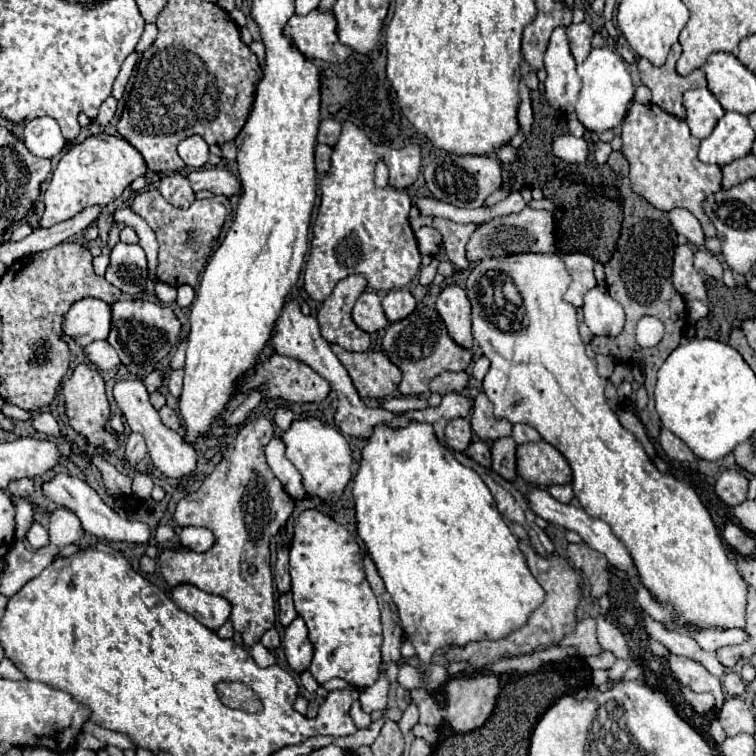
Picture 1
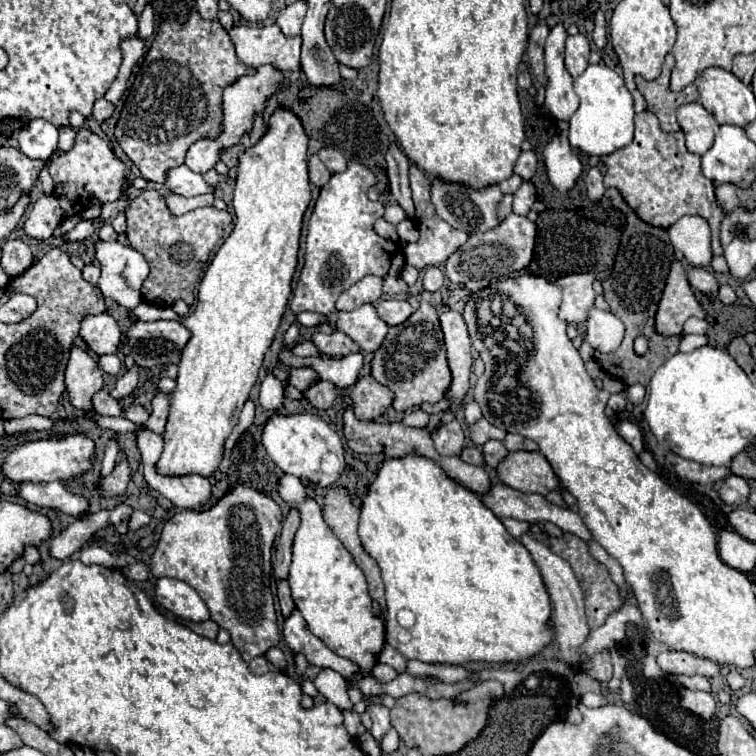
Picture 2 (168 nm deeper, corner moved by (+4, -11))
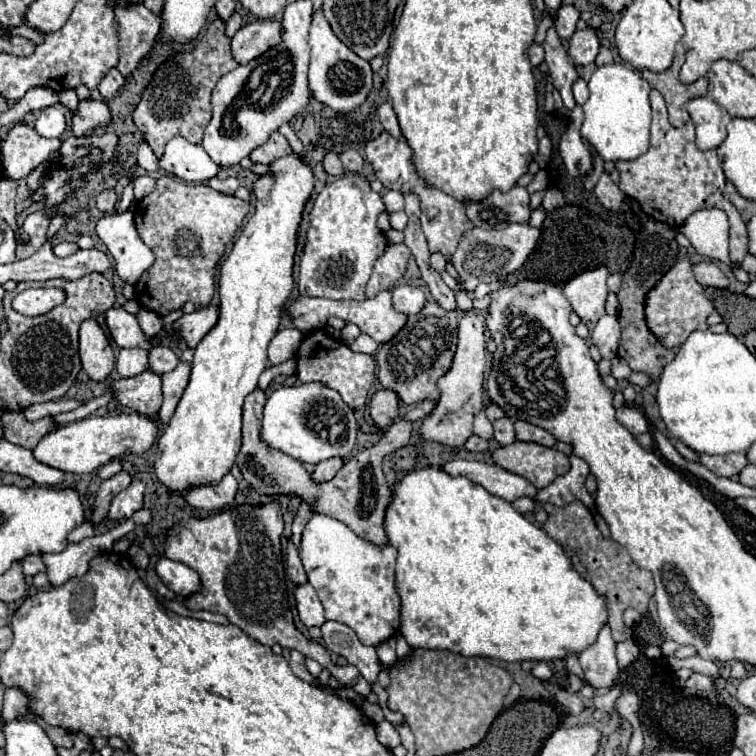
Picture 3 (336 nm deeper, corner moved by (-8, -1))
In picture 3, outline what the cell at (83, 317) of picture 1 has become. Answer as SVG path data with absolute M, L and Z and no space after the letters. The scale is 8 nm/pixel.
M110 308L106 312L106 324L110 330L112 340L118 344L118 348L146 348L150 350L156 340L148 340L144 332L138 326L138 320L134 314L126 312L124 308Z

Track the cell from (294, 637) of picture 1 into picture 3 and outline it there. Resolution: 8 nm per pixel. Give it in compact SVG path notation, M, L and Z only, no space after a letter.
M310 584L298 586L296 592L294 592L294 598L296 598L296 604L298 604L300 620L302 620L302 624L304 624L306 628L322 626L322 624L326 622L322 602L320 602L316 590L314 590Z

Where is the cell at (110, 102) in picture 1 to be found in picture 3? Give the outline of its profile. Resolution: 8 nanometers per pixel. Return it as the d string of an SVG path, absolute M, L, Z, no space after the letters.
M112 68L112 70L102 78L102 82L98 84L98 92L102 94L104 100L112 100L112 98L116 98L116 96L122 92L124 84L126 84L124 76L122 76L116 68Z

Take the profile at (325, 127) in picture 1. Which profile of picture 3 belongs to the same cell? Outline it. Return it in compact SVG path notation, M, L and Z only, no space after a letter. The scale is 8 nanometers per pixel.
M344 150L344 152L340 154L340 160L342 160L346 172L354 172L354 174L360 172L360 170L362 170L362 164L364 164L362 156L360 156L356 150Z

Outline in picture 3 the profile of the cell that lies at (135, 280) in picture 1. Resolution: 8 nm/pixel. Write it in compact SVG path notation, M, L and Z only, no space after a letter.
M132 212L100 218L96 224L96 234L110 250L116 262L116 274L126 284L134 286L142 278L144 270L148 270L156 260L152 250L138 236Z

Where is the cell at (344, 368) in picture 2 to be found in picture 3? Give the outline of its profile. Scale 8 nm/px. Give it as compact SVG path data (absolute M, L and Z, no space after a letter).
M360 334L352 344L350 344L350 350L352 352L360 352L360 354L370 354L370 356L374 356L374 352L376 352L376 348L378 348L378 344L368 336L368 334Z

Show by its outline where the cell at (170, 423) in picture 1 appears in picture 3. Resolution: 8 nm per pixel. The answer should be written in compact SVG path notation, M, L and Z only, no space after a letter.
M180 362L176 366L176 370L162 374L164 402L162 402L162 408L158 410L158 420L162 424L170 422L170 418L178 406L178 400L182 398L182 392L188 384L188 378L190 378L190 364L186 364L186 362Z

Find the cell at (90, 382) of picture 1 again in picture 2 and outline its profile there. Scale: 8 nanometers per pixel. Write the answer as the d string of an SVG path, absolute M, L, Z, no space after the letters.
M72 346L70 362L66 368L66 390L72 406L80 410L90 410L90 398L102 388L102 372L96 360L78 346Z

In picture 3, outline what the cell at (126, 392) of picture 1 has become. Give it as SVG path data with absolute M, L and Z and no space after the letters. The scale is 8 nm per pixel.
M228 472L218 484L204 484L204 486L188 488L182 496L190 506L214 512L232 504L234 494L236 494L236 480Z

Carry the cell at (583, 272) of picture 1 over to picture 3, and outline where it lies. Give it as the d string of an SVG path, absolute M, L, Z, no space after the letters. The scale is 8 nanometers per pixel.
M594 268L578 274L570 282L564 284L564 296L572 304L574 312L582 318L582 322L598 322L604 312L604 302L608 296L608 270Z

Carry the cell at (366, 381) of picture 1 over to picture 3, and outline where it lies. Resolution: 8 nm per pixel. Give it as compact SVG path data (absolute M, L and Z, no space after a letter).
M378 390L370 396L370 416L378 428L388 428L398 416L398 394L394 390Z

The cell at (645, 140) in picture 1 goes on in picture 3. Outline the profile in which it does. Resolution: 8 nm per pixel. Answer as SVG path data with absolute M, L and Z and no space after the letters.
M658 90L650 94L652 102L652 136L650 148L646 154L632 162L614 162L616 170L620 172L620 190L638 200L642 210L652 216L654 220L666 222L674 228L684 224L684 220L702 208L720 208L730 218L730 258L732 262L740 264L742 258L748 254L748 238L746 238L746 224L740 218L738 210L724 198L726 178L722 172L722 162L716 156L716 150L700 150L694 144L694 124L674 128L668 122L666 102Z

